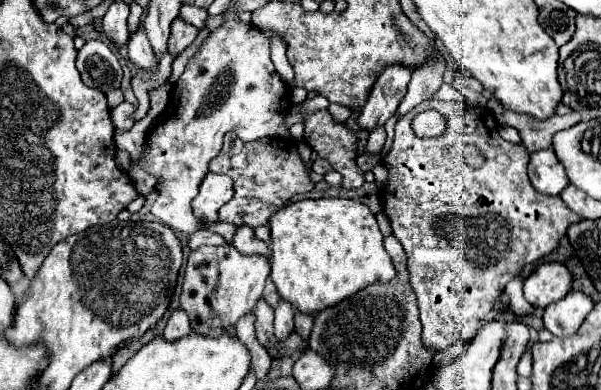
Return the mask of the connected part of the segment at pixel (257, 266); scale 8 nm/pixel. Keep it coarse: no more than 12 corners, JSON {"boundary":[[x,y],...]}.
{"boundary":[[232,245],[188,257],[180,307],[220,335],[262,297],[270,259]]}

